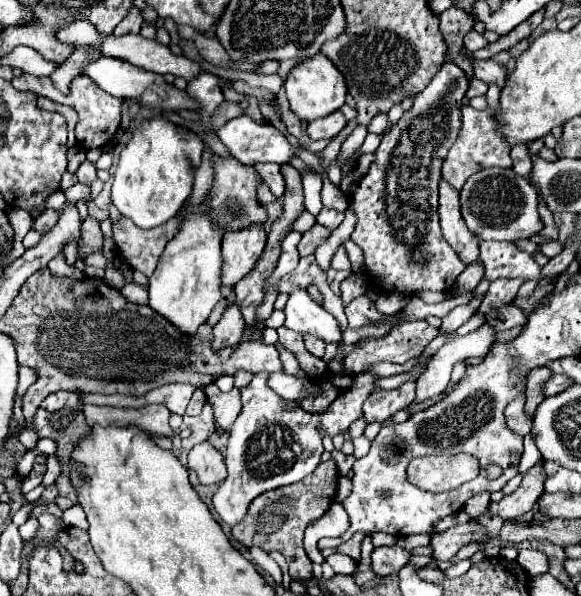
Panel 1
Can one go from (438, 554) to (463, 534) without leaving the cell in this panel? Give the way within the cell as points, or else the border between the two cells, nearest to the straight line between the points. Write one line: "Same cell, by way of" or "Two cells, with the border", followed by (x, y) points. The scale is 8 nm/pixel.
Same cell, by way of (447, 540)

